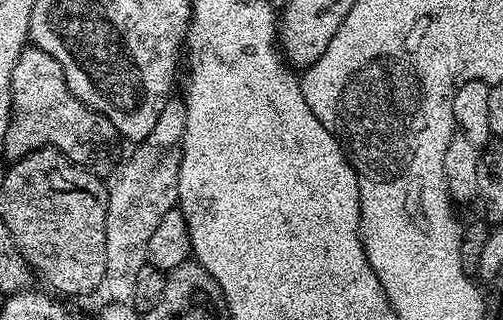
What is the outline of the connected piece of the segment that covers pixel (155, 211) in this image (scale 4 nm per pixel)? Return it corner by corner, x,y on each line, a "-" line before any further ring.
175,98
167,99
164,110
160,114
160,118
156,122
156,126
152,130
152,134
148,134
145,140
137,145
138,148
126,160
126,165
118,172
118,181
113,185
109,185
108,191
110,197
108,198
108,218
106,219
106,279
100,289
101,295
106,295
105,299
111,304
125,304
132,298
132,282
136,282
136,274
140,271
140,266
147,264
146,251
148,250
148,238
152,238
153,231
156,230
157,223
160,218
164,218
164,214
168,214
168,210
175,208
178,202
178,158
179,153
166,152
169,148
177,149
182,143
182,135
184,134
184,126
186,125
186,110
181,99
174,100

